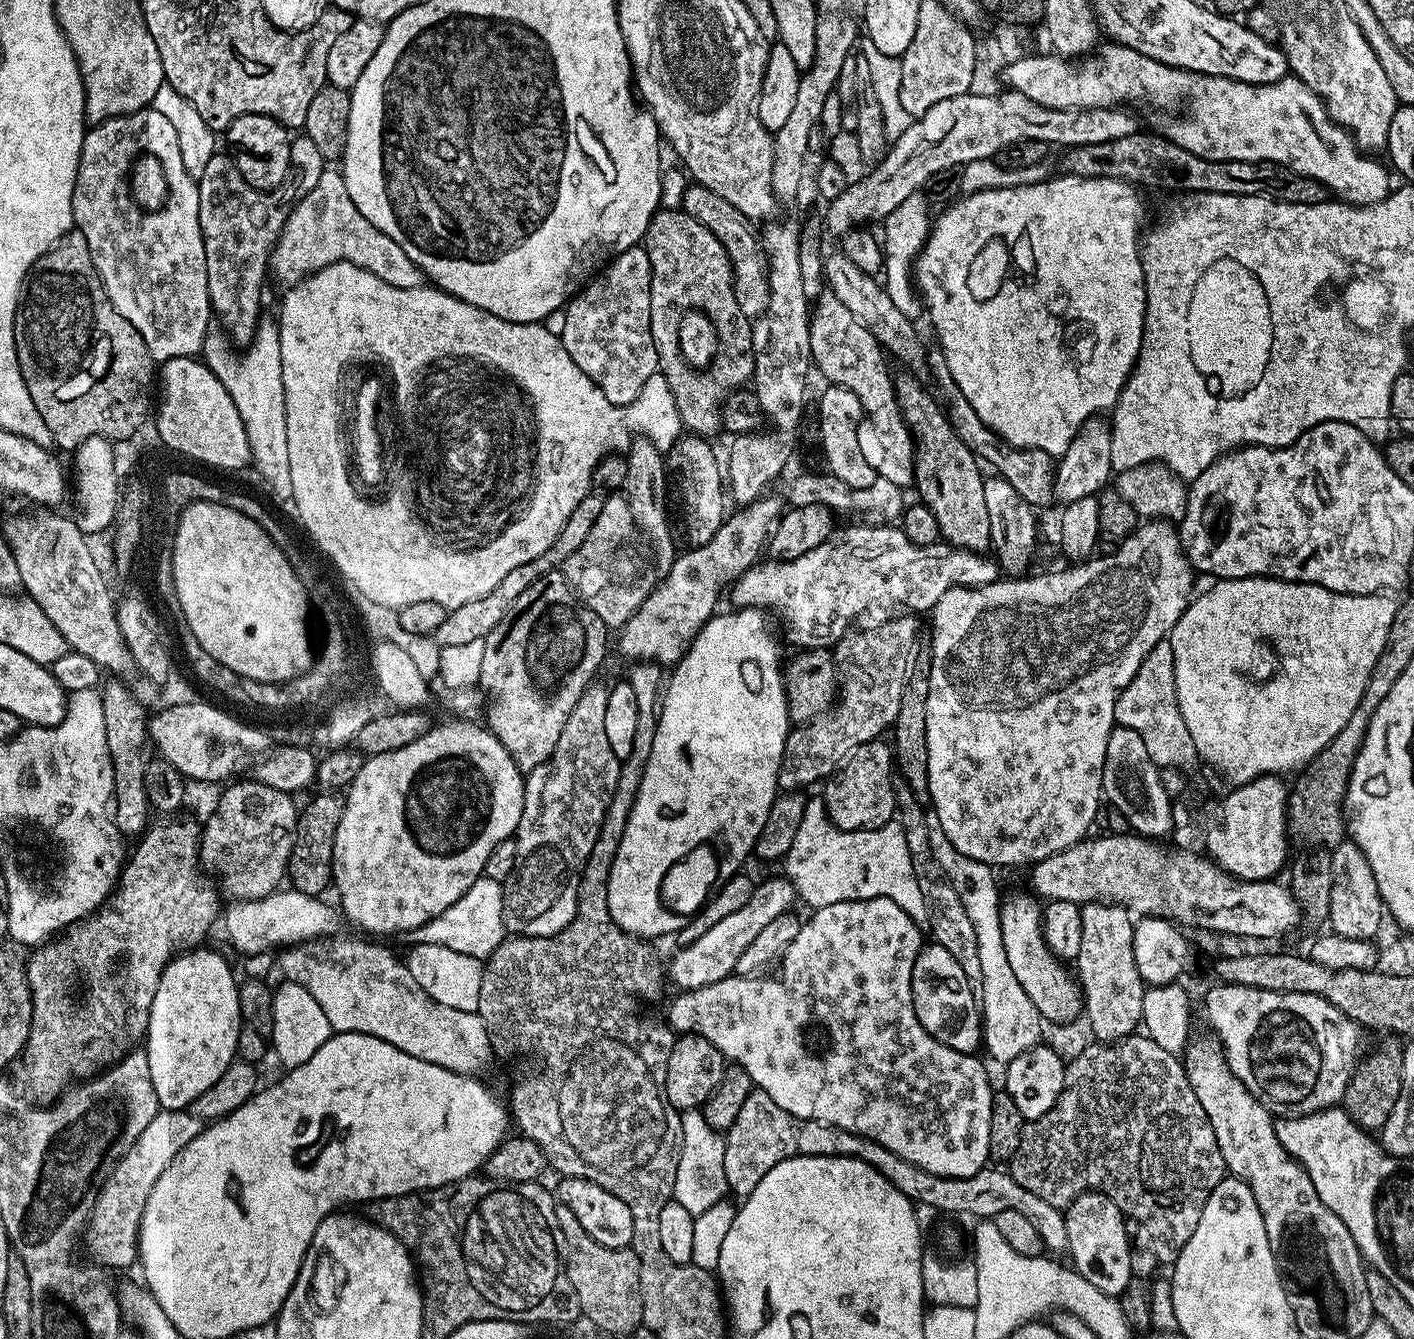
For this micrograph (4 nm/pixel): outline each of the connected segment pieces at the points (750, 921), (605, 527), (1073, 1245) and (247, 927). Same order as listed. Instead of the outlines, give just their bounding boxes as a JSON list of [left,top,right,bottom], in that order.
[[666,874,798,990],[562,494,658,629],[1064,1191,1133,1298],[222,886,337,956]]

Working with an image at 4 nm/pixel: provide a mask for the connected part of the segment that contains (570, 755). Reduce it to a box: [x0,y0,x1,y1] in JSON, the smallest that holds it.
[504,683,621,936]

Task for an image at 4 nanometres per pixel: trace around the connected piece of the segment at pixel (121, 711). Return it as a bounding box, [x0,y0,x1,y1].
[99,678,154,838]

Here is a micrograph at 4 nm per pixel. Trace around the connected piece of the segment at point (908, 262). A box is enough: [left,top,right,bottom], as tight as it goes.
[880,191,932,322]

